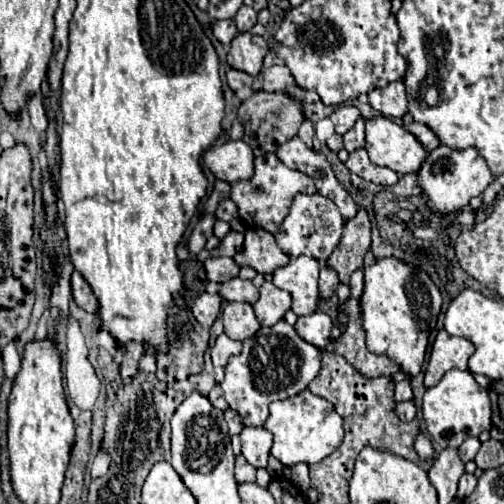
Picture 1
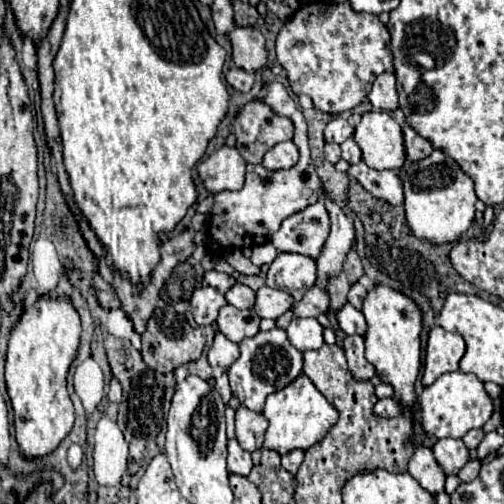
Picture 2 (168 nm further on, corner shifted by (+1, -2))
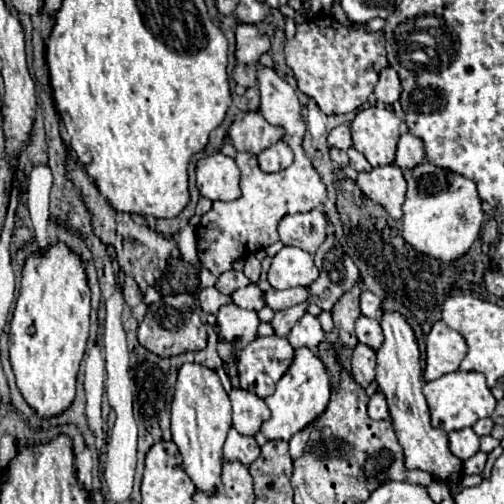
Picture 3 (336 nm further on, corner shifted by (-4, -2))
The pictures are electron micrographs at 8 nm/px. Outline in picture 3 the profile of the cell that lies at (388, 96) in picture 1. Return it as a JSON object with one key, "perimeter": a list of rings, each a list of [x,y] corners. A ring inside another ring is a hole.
{"perimeter":[[[392,66],[384,68],[380,72],[378,84],[374,88],[376,100],[382,102],[382,104],[394,104],[400,98],[400,92],[402,92],[402,86],[400,86],[400,80],[398,80],[398,72]]]}

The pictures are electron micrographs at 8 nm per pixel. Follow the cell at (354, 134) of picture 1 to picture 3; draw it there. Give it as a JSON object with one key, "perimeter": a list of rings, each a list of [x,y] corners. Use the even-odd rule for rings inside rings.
{"perimeter":[[[350,148],[350,150],[348,150],[348,156],[350,156],[350,166],[352,166],[356,172],[368,172],[368,170],[372,170],[372,166],[368,164],[368,160],[366,160],[358,150]]]}

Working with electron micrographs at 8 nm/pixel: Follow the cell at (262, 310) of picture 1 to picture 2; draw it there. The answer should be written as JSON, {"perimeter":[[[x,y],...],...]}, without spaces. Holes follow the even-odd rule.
{"perimeter":[[[263,286],[257,290],[257,304],[253,306],[253,310],[259,314],[259,318],[277,320],[289,308],[293,308],[293,298],[287,292],[275,290],[269,286]]]}

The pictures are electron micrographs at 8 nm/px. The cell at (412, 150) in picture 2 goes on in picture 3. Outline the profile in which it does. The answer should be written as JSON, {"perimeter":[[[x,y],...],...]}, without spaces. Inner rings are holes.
{"perimeter":[[[410,132],[402,134],[398,140],[398,148],[396,148],[396,160],[394,164],[398,164],[400,168],[414,168],[418,164],[422,164],[426,160],[424,156],[424,144],[420,138],[412,136]]]}

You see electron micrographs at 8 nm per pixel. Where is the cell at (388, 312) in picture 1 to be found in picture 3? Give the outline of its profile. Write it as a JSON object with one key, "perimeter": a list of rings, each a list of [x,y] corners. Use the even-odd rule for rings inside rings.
{"perimeter":[[[386,312],[380,318],[380,326],[384,330],[384,344],[376,352],[376,356],[378,356],[376,382],[388,400],[392,428],[396,432],[400,446],[404,448],[406,468],[424,470],[424,472],[432,474],[434,480],[448,484],[448,486],[458,484],[464,476],[462,460],[450,452],[448,434],[444,430],[432,428],[432,424],[430,424],[428,404],[422,394],[422,380],[420,380],[422,366],[420,366],[420,352],[418,352],[416,336],[414,336],[412,328],[408,326],[408,322],[396,312]]]}

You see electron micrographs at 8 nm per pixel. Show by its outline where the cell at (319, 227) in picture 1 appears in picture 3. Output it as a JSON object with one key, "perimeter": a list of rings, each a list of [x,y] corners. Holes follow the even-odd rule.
{"perimeter":[[[310,210],[304,214],[284,216],[280,220],[278,232],[286,246],[298,246],[308,254],[314,254],[326,238],[326,216],[322,210]]]}

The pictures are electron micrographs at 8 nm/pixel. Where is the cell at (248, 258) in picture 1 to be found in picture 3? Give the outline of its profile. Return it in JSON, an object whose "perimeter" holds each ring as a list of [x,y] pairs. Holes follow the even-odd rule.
{"perimeter":[[[250,255],[245,259],[244,274],[251,283],[257,283],[262,271],[261,261],[255,255]]]}

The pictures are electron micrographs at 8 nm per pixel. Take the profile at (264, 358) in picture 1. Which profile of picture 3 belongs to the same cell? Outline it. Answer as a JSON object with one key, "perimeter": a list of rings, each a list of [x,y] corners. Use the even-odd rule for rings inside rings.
{"perimeter":[[[266,336],[252,340],[238,354],[240,386],[266,398],[274,392],[274,384],[292,364],[294,348],[286,338]]]}

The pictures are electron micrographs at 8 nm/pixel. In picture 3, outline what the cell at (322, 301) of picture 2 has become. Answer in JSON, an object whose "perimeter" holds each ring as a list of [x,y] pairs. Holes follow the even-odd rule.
{"perimeter":[[[308,302],[276,312],[276,316],[274,316],[272,322],[270,322],[272,328],[274,328],[274,334],[276,334],[276,336],[286,336],[286,334],[290,332],[290,328],[296,324],[296,320],[306,312],[306,306],[308,306]]]}

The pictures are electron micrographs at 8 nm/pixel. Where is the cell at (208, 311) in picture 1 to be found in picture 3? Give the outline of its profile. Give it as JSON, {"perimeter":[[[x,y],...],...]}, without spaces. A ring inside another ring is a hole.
{"perimeter":[[[214,286],[204,288],[204,290],[200,292],[200,306],[202,306],[202,310],[208,312],[208,314],[216,314],[216,312],[220,310],[220,306],[226,306],[226,304],[230,304],[230,302],[232,302],[232,298],[226,296],[226,294],[220,294]]]}

